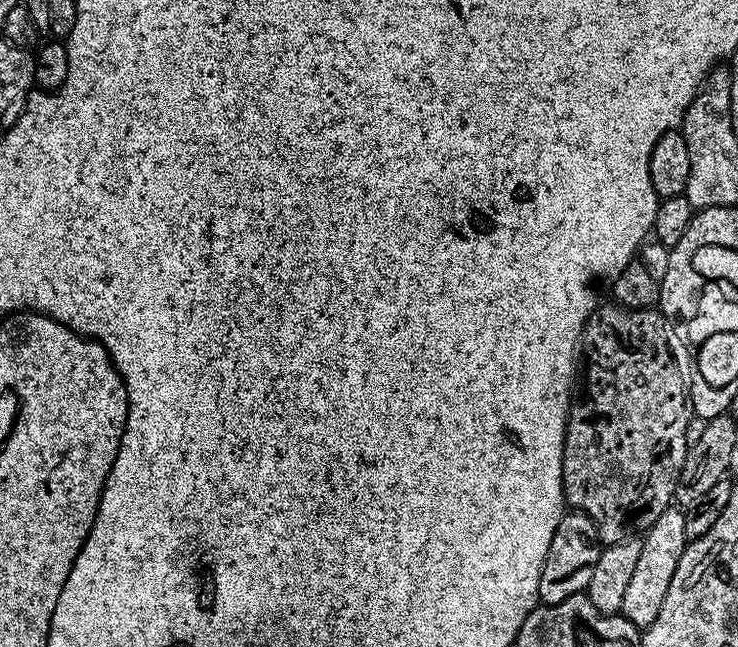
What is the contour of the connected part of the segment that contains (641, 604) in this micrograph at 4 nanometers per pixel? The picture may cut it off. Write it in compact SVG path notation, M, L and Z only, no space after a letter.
M669 506L643 533L642 554L638 554L638 562L619 611L619 615L641 630L647 630L658 618L658 610L662 610L662 602L666 602L666 590L670 590L670 578L674 578L674 570L678 570L678 562L690 543L686 538L684 513L683 507Z

